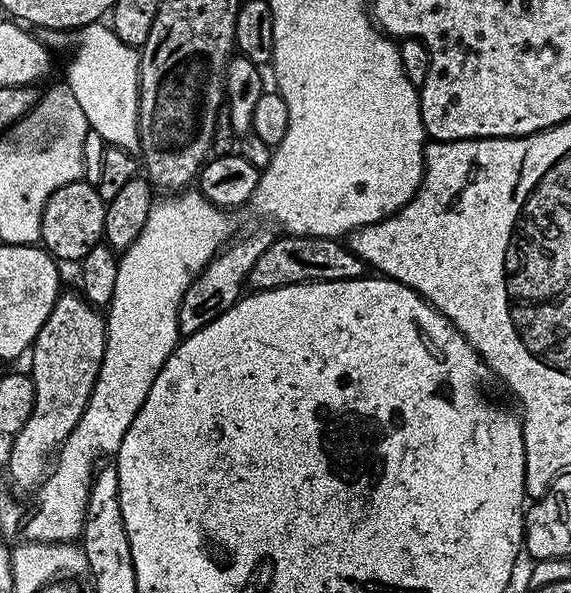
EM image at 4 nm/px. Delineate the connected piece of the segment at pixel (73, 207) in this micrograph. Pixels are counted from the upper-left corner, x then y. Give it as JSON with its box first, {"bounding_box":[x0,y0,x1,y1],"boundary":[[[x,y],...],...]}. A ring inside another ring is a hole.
{"bounding_box":[39,178,106,262],"boundary":[[[84,178],[61,186],[47,200],[43,207],[43,217],[39,227],[39,240],[42,247],[59,262],[64,260],[83,261],[95,246],[103,240],[106,203],[98,193],[96,185]]]}

